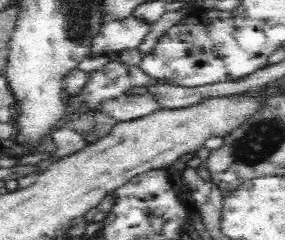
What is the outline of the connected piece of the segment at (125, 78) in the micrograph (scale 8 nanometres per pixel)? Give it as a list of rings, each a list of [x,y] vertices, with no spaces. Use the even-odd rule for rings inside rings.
[[[118,58],[87,75],[79,93],[63,95],[64,112],[58,121],[67,121],[73,113],[97,110],[103,99],[115,99],[134,87],[156,84],[140,66],[123,64]]]

